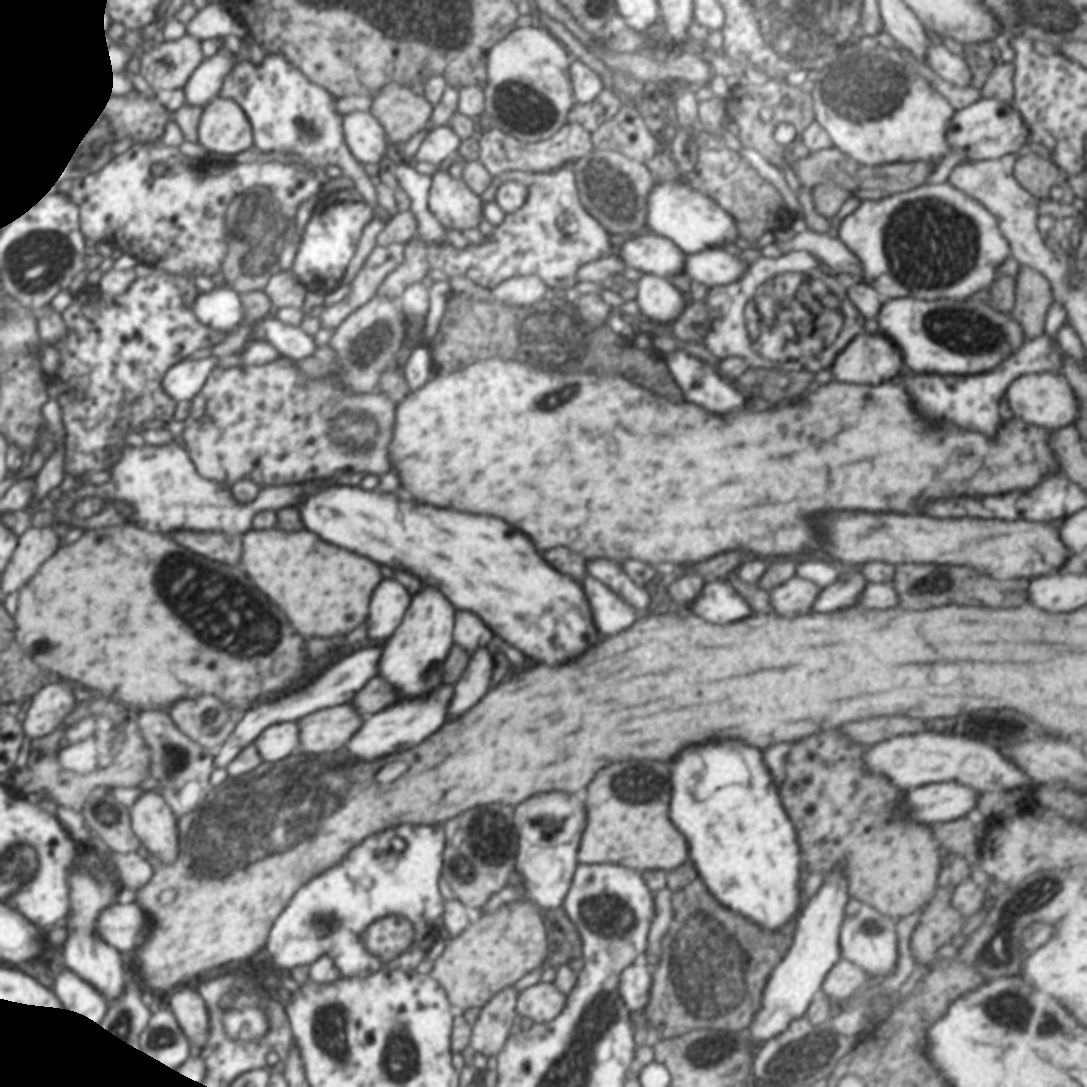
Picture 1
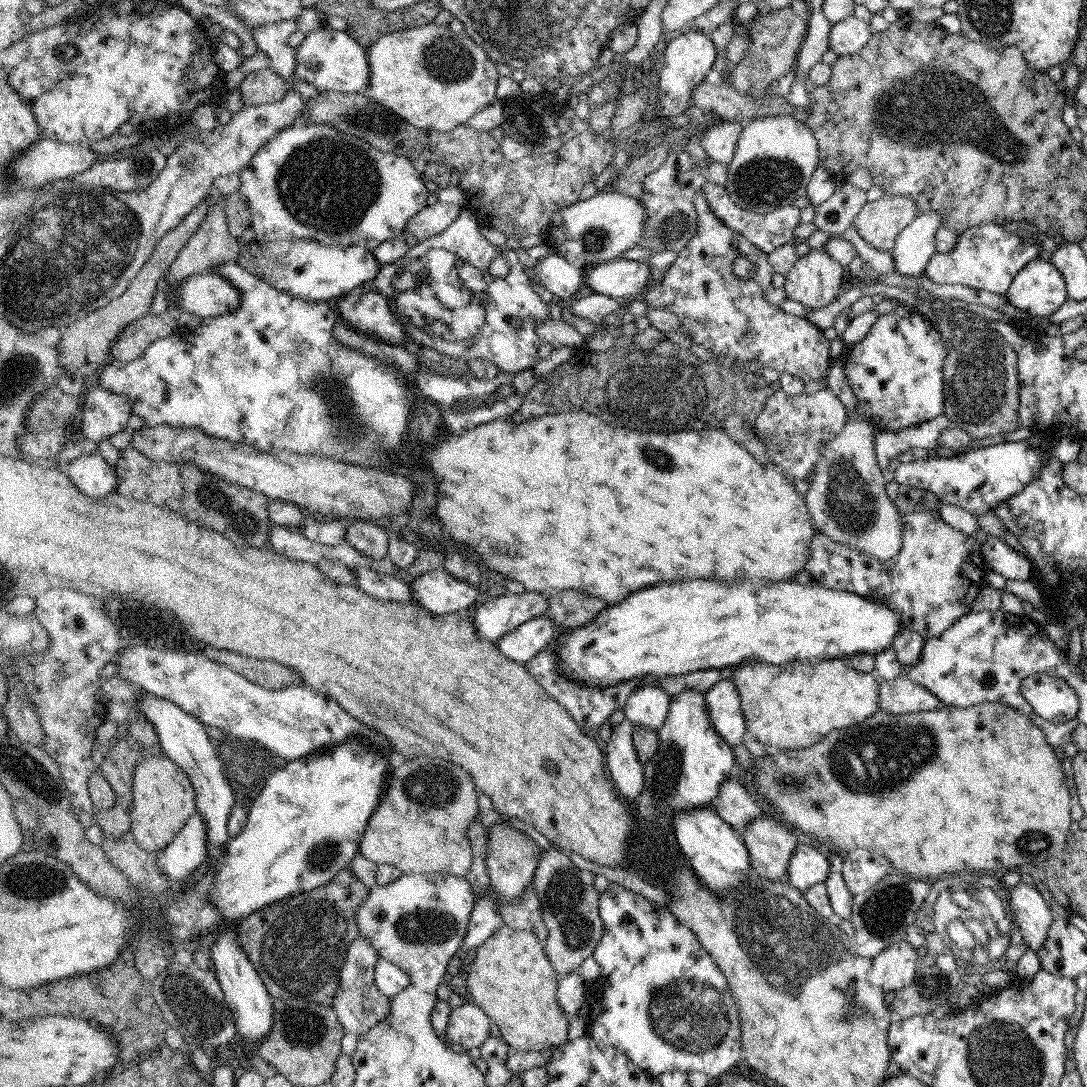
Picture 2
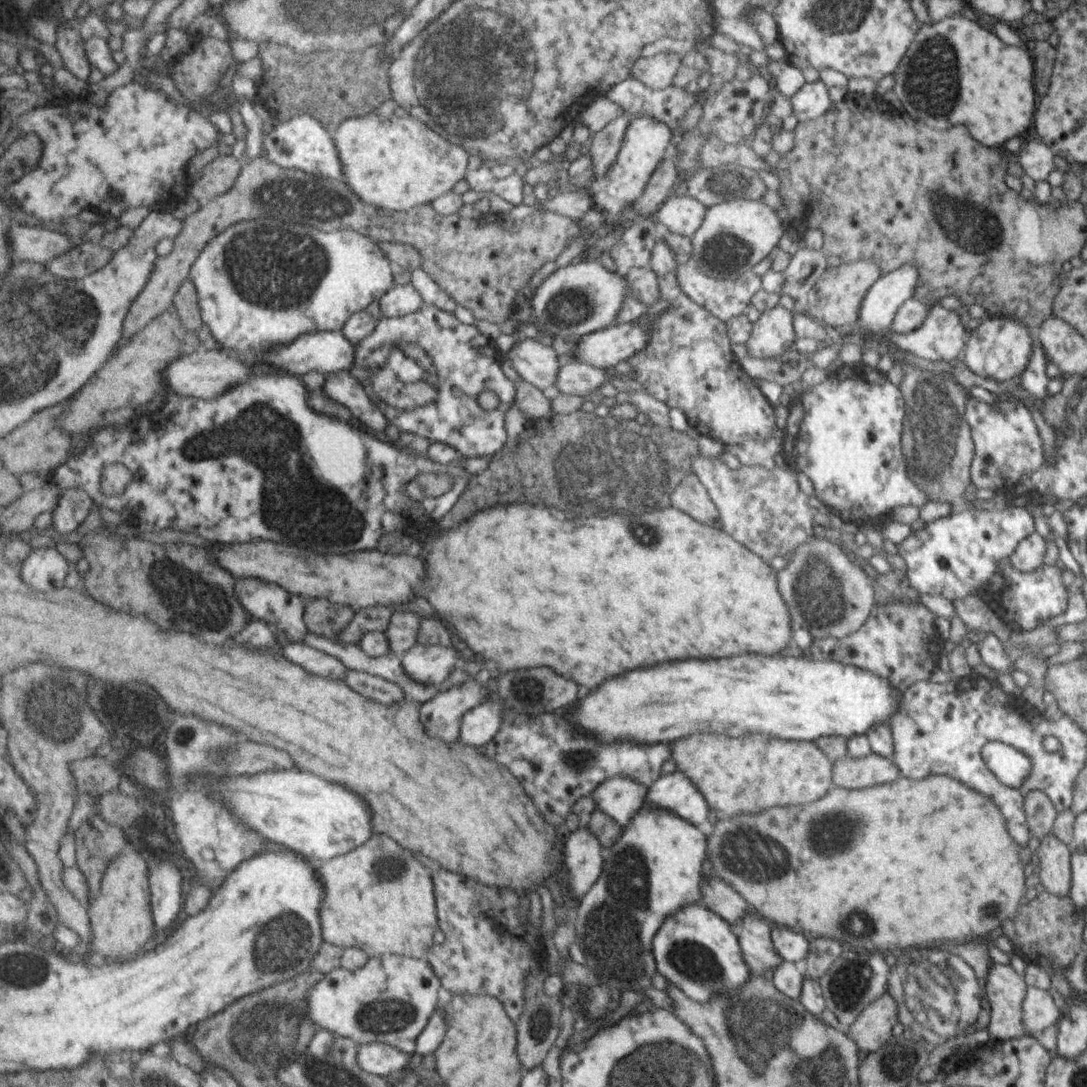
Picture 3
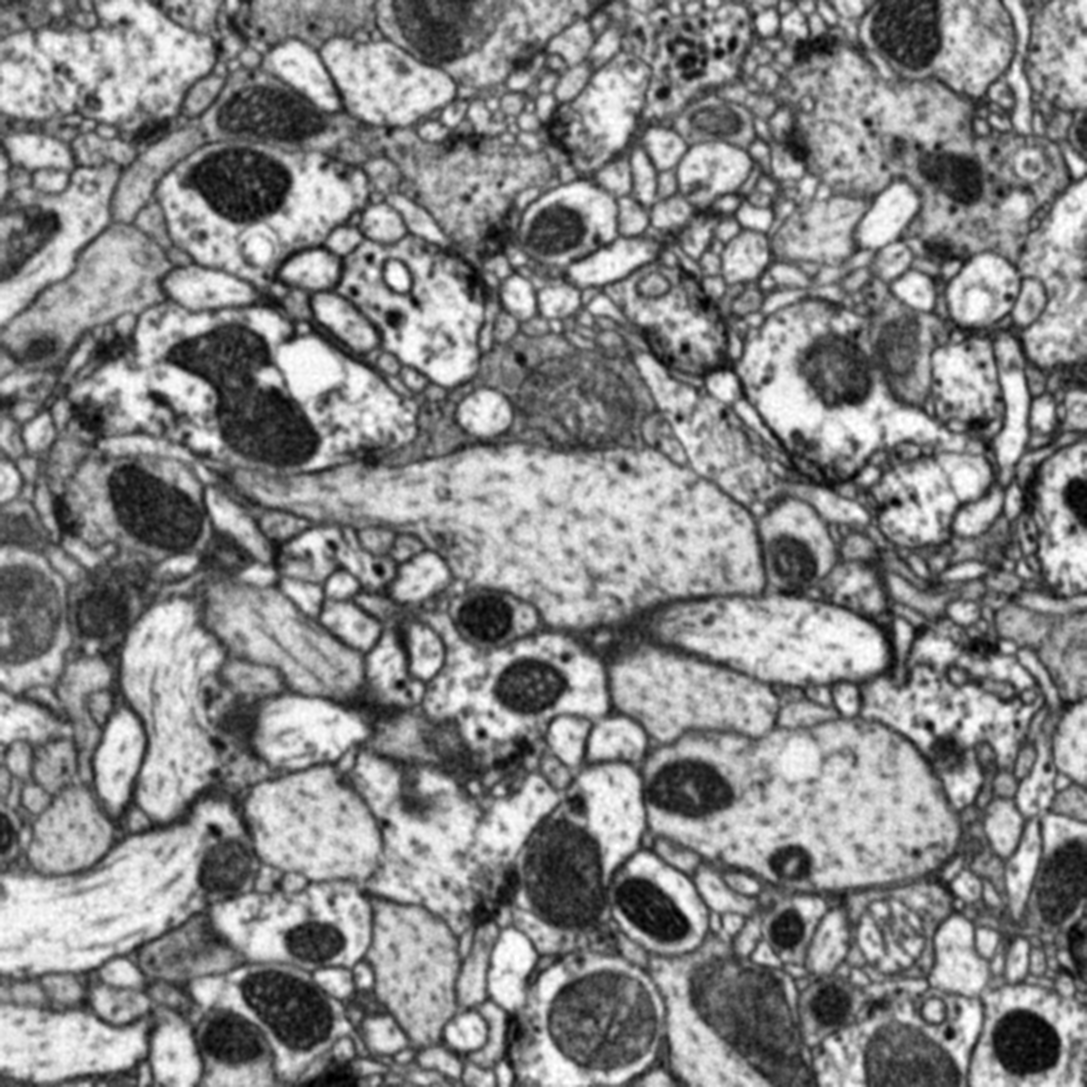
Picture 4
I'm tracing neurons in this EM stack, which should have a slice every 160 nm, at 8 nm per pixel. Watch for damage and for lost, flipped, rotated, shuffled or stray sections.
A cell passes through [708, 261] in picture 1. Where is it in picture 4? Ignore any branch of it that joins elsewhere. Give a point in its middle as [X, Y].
[517, 294]

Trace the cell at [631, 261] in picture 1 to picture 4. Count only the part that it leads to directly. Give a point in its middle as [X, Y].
[613, 263]

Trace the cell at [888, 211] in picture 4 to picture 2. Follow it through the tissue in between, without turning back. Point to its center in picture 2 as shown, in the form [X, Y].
[916, 245]

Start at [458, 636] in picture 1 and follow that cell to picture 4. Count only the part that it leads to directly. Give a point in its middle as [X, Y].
[567, 739]

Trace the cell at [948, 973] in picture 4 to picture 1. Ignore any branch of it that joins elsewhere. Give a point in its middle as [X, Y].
[48, 707]

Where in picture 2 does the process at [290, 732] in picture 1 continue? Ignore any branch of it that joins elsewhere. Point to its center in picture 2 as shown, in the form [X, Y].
[808, 867]

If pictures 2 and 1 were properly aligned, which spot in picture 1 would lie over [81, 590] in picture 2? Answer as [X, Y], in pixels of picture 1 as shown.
[1043, 711]

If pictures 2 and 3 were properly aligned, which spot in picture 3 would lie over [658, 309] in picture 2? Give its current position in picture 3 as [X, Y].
[619, 385]

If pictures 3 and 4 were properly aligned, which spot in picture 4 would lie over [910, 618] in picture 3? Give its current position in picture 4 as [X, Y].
[874, 560]

